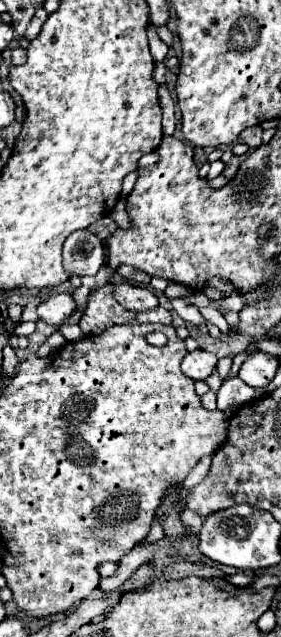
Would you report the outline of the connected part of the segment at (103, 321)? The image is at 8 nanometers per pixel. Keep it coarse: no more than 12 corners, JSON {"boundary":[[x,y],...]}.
{"boundary":[[107,283],[89,295],[79,321],[85,335],[111,325],[163,323],[171,313],[123,309]]}

